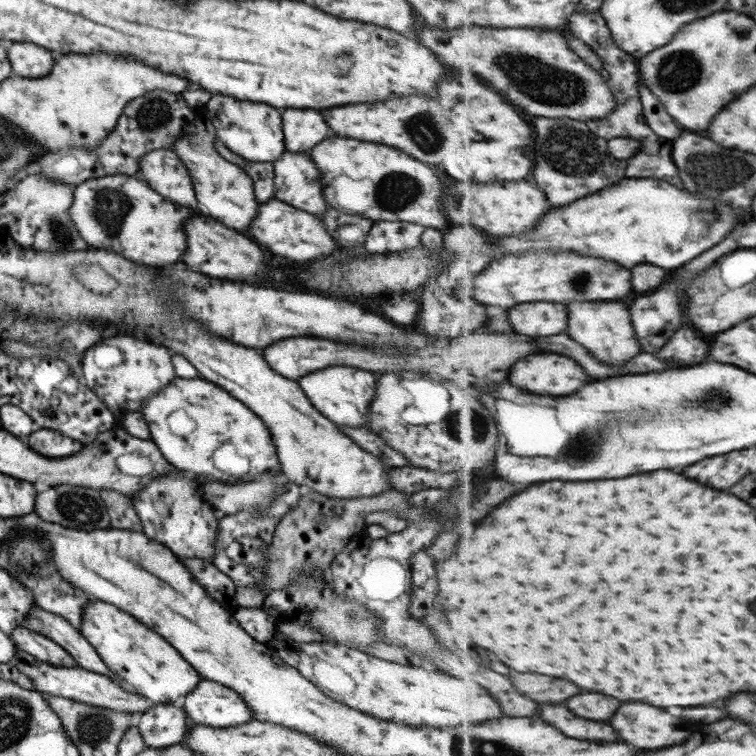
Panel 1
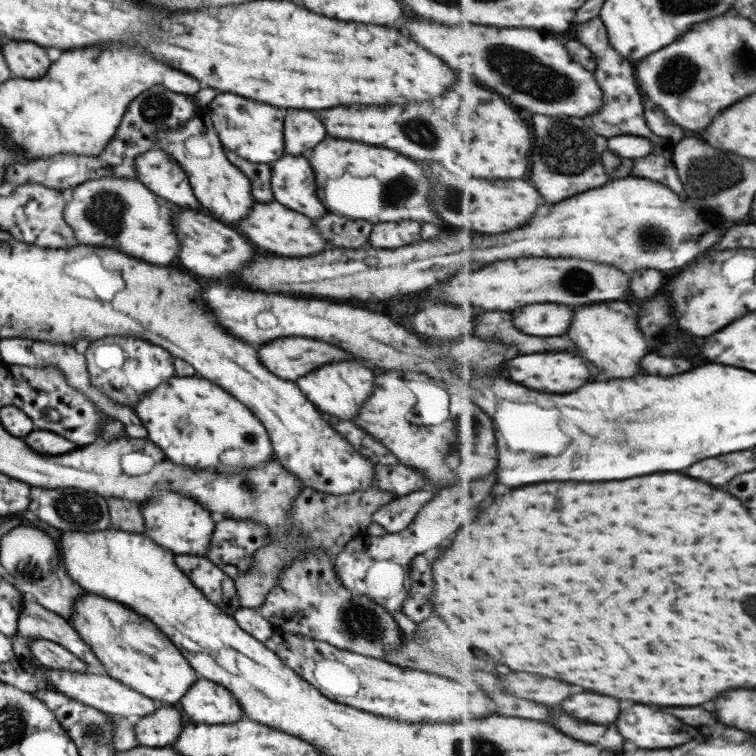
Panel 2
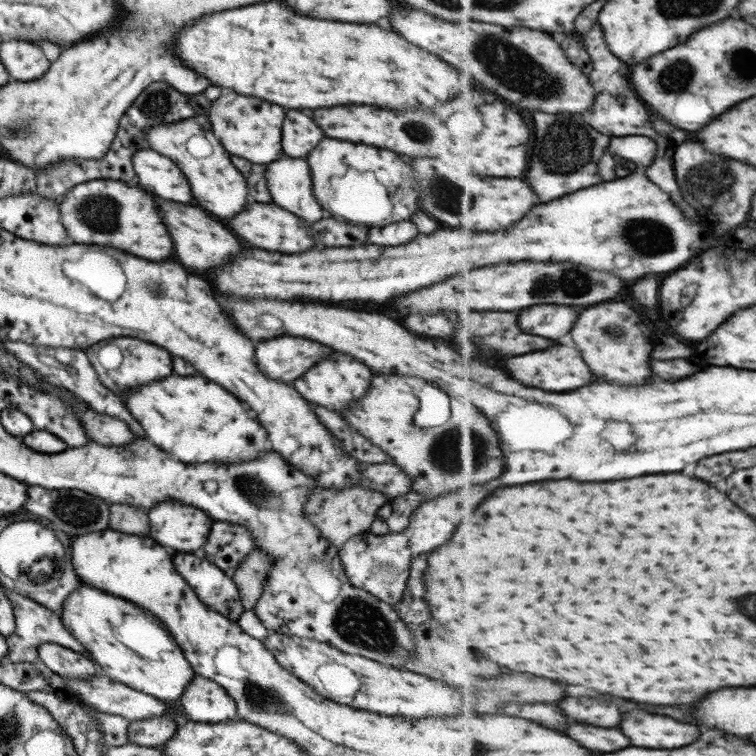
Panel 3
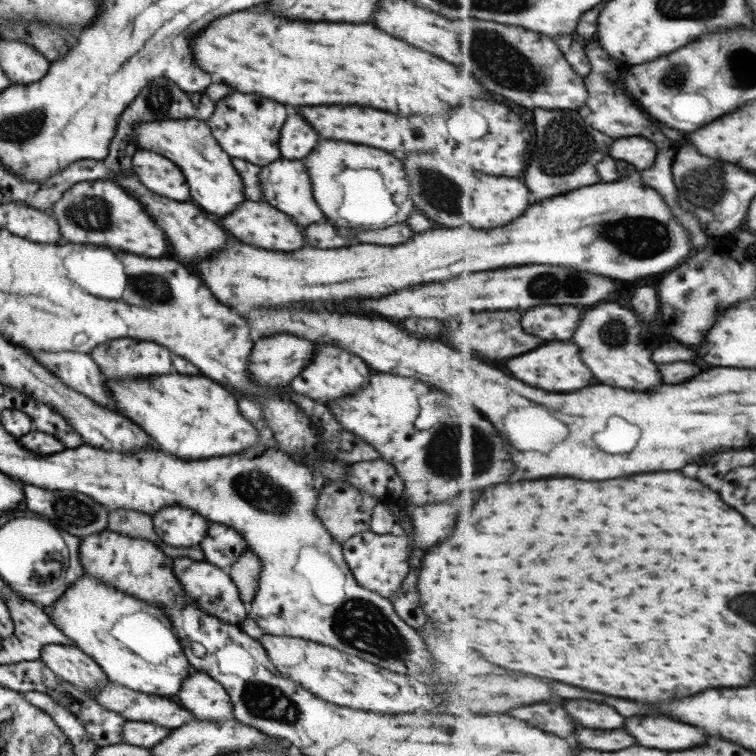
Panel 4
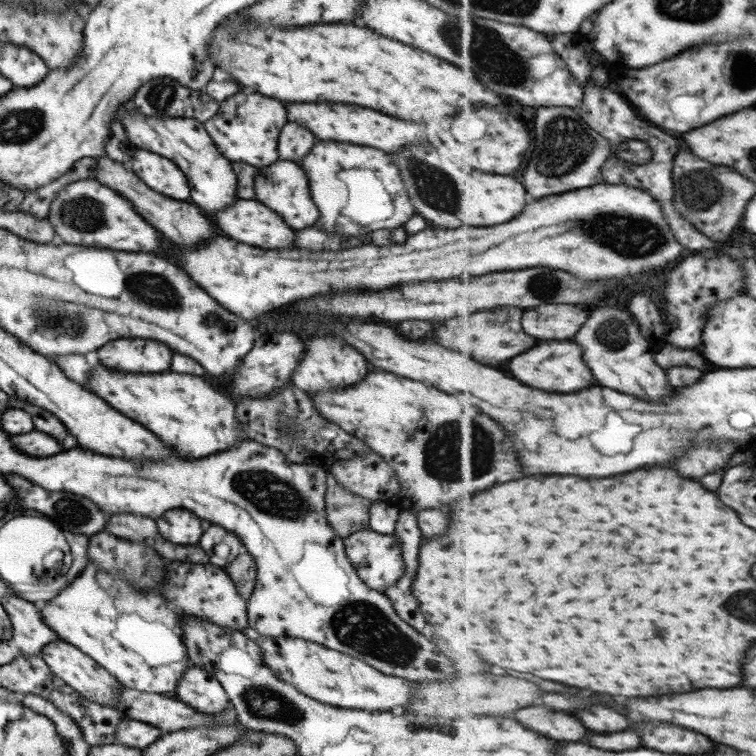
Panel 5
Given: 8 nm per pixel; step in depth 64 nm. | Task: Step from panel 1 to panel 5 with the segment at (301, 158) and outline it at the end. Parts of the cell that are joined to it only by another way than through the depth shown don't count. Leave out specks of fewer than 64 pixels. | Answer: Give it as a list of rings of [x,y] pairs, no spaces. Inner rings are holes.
[[[278,158],[269,166],[265,166],[265,168],[258,167],[254,176],[254,192],[255,198],[261,204],[265,204],[271,210],[275,210],[277,214],[281,214],[283,222],[289,224],[295,230],[301,230],[305,226],[311,227],[315,224],[315,220],[319,218],[319,211],[313,204],[313,199],[309,194],[305,171],[301,166],[297,166],[295,162]]]

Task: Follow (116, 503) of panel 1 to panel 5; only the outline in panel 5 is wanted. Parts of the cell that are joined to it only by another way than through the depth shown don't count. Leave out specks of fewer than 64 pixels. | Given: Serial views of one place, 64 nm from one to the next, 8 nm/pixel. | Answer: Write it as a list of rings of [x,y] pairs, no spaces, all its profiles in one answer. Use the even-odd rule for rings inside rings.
[[[129,513],[109,514],[106,517],[103,530],[127,541],[149,543],[151,548],[167,562],[185,561],[193,564],[208,562],[207,555],[197,545],[175,545],[164,541],[157,532],[154,519]]]

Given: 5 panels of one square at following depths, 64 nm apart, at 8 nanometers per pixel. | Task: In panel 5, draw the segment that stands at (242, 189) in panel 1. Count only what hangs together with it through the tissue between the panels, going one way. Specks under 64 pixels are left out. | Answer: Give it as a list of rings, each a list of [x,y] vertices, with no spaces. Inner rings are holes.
[[[128,101],[117,108],[112,121],[121,121],[121,127],[125,129],[125,135],[129,142],[137,149],[154,152],[170,160],[187,178],[189,194],[194,205],[207,210],[207,212],[219,212],[225,210],[229,204],[237,200],[235,186],[237,178],[231,170],[230,160],[223,158],[213,140],[207,135],[204,125],[190,118],[155,118],[139,114]]]

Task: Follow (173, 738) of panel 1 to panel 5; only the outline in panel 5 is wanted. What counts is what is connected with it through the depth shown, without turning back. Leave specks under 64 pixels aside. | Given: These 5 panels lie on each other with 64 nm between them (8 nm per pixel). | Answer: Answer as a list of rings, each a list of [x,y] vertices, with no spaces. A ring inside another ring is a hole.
[[[123,718],[117,724],[113,738],[118,745],[126,748],[145,749],[159,739],[162,733],[161,730],[150,724]]]

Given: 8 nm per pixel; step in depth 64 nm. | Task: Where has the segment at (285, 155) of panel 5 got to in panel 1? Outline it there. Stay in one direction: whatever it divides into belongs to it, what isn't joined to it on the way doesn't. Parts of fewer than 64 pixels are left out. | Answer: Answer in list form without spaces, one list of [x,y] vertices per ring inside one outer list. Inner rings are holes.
[[[287,108],[281,114],[281,126],[285,136],[285,148],[291,152],[303,152],[321,142],[329,128],[315,110]]]

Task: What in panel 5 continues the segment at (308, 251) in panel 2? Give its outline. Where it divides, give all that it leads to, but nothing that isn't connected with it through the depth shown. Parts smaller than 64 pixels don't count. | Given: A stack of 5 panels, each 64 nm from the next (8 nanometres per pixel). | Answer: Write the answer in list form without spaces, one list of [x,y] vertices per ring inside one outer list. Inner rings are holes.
[[[237,200],[233,202],[229,208],[225,208],[223,212],[213,214],[213,222],[217,224],[217,228],[221,228],[229,238],[249,244],[249,246],[259,246],[259,248],[293,248],[293,238],[295,232],[283,224],[281,216],[277,216],[273,210],[265,208],[263,204],[255,202],[255,200]]]

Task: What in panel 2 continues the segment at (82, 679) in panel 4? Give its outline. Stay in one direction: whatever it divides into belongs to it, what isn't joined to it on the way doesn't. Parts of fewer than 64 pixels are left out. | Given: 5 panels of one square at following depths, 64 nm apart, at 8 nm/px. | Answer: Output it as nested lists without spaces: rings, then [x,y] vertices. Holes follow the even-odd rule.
[[[29,639],[27,648],[31,650],[32,657],[48,669],[86,672],[87,664],[81,662],[79,658],[73,656],[71,652],[65,650],[59,644],[55,644],[49,640]]]

